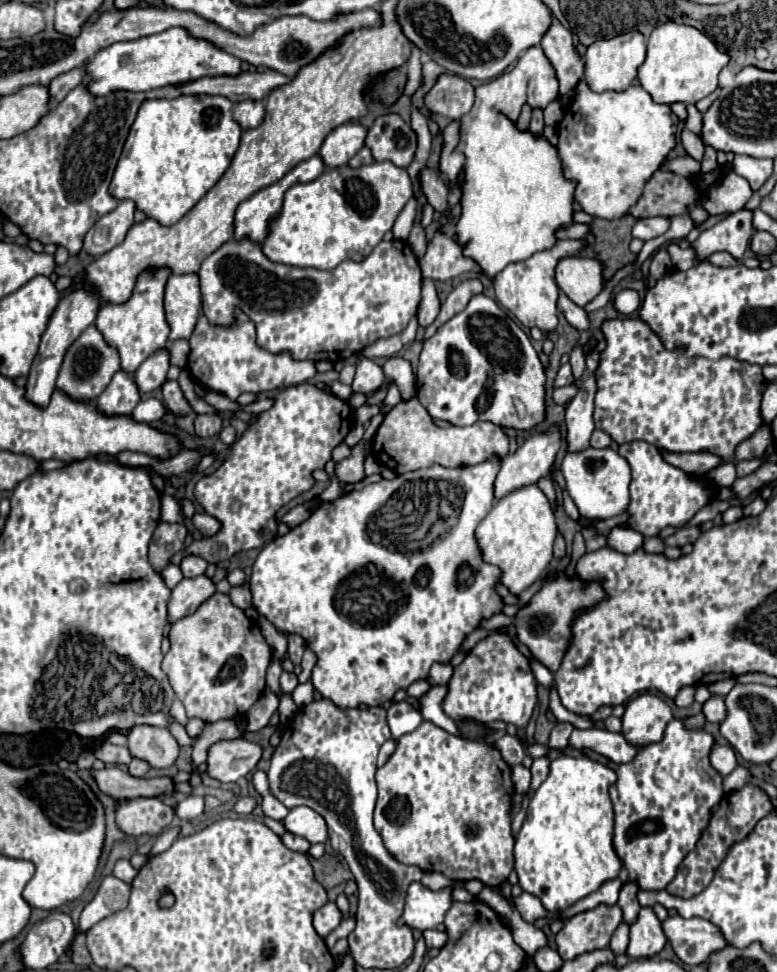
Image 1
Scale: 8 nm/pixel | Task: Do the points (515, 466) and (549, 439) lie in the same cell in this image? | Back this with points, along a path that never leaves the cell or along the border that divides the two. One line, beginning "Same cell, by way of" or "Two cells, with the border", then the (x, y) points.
Same cell, by way of (528, 446)

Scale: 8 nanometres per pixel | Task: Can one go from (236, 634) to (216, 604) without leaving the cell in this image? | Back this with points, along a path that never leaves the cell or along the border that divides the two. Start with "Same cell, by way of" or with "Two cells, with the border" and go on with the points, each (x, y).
Same cell, by way of (224, 619)

